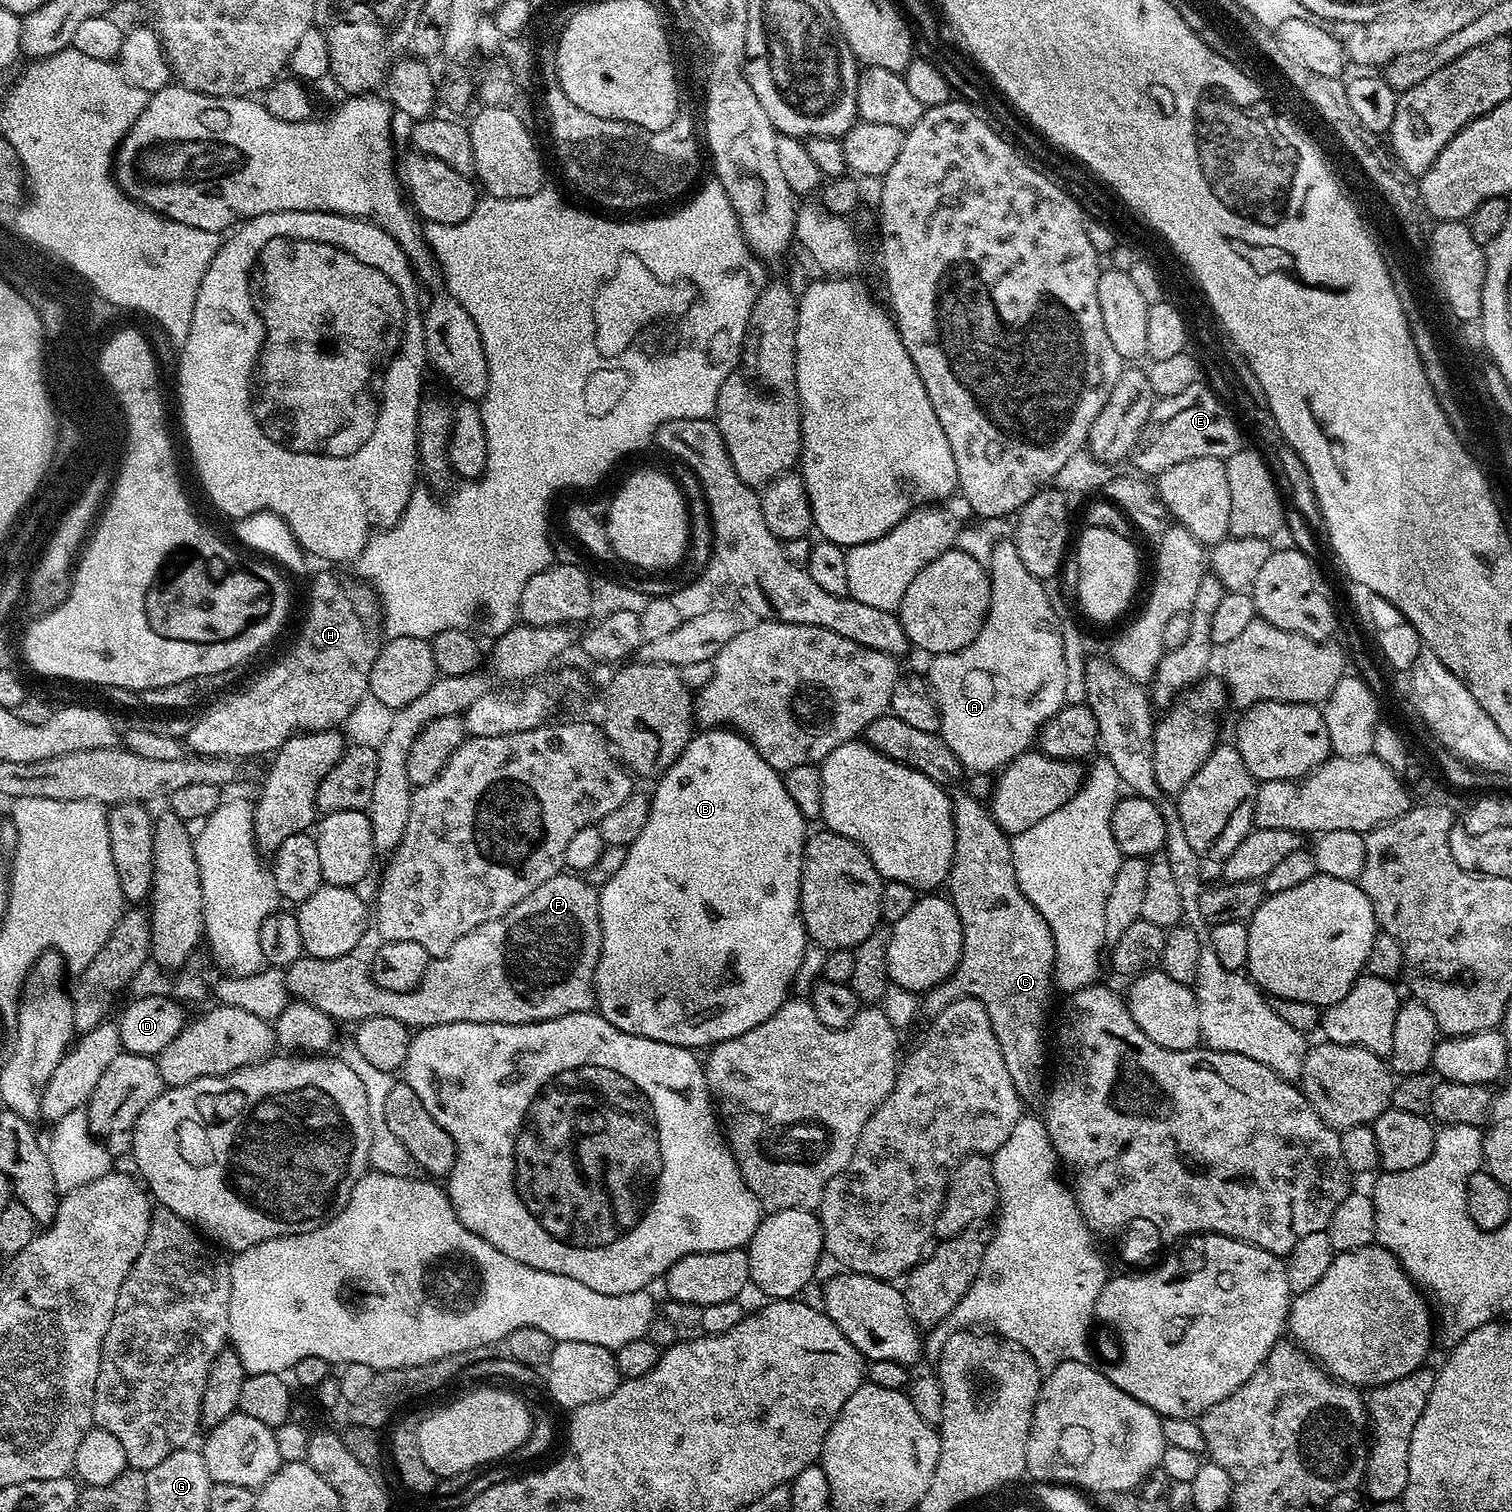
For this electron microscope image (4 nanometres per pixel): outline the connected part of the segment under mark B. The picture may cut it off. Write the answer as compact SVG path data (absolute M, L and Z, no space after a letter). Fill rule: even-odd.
M729 727L697 731L682 750L682 754L662 773L659 779L655 781L655 784L656 793L651 793L650 803L648 805L648 817L646 818L646 826L642 826L642 834L638 834L635 842L628 845L626 862L622 862L622 867L618 869L618 874L614 874L614 878L610 878L610 882L606 882L604 887L599 889L602 946L600 947L600 957L598 958L598 966L594 974L596 1008L599 1015L606 1018L606 1022L610 1022L615 1028L622 1030L626 1034L650 1038L654 1042L666 1042L679 1048L704 1050L713 1044L721 1044L730 1038L738 1038L742 1034L746 1034L746 1030L754 1030L754 1026L762 1026L762 1022L766 1022L766 1018L773 1016L784 1005L785 1000L789 999L790 992L788 992L788 987L791 986L792 979L795 978L796 971L799 970L800 963L804 960L804 944L806 945L804 922L800 918L800 875L802 874L802 862L804 861L804 841L806 839L804 827L806 827L806 821L802 810L798 810L798 806L794 806L790 794L786 794L783 775L775 772L768 765L766 758L762 758L762 754L758 754L758 750L754 750L754 746L745 736L740 735L739 732L732 731Z

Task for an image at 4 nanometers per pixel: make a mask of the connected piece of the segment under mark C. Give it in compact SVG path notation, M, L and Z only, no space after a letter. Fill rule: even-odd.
M961 790L957 796L951 797L952 817L954 818L954 858L952 869L948 871L946 881L946 892L952 904L956 908L958 918L962 922L962 954L960 955L960 966L952 973L950 985L953 993L960 996L968 996L971 1000L982 1002L986 1006L986 1014L990 1014L990 1026L994 1026L994 1034L998 1038L998 1046L1002 1050L1002 1062L1006 1062L1006 1071L1010 1074L1010 1082L1014 1082L1014 1090L1025 1101L1032 1100L1036 1095L1039 1097L1046 1088L1046 1076L1044 1080L1044 1027L1049 1027L1048 1007L1052 1004L1052 992L1054 993L1054 969L1056 966L1056 955L1054 954L1054 938L1050 934L1050 926L1046 926L1046 918L1038 914L1038 910L1022 894L1018 886L1018 878L1014 870L1014 854L1012 853L1012 842L1009 833L1002 831L998 822L992 816L989 805L983 799L976 799L967 790Z

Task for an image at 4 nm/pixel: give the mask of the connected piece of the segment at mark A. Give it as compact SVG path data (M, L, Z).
M1001 538L993 544L986 571L990 580L990 606L986 618L982 622L982 630L978 630L978 634L974 638L974 642L970 642L970 646L966 646L957 652L932 656L930 660L932 665L929 666L928 672L926 671L928 686L932 690L932 696L936 699L936 705L940 711L940 731L938 735L946 742L946 746L950 746L950 750L954 750L954 754L960 759L961 769L972 774L995 773L997 770L1003 769L1004 765L1009 764L1014 758L1018 758L1022 753L1029 751L1037 743L1040 727L1050 718L1054 718L1054 714L1058 714L1058 710L1064 707L1066 698L1066 661L1063 657L1062 630L1060 628L1062 616L1056 613L1056 608L1052 605L1047 590L1044 589L1047 588L1045 581L1040 580L1034 574L1030 574L1030 570L1026 570L1022 558L1018 558L1015 543L1008 538Z

